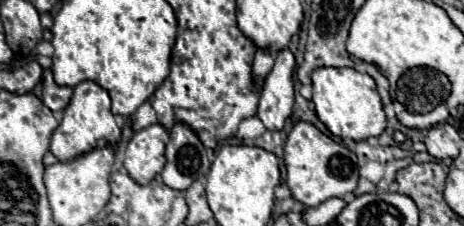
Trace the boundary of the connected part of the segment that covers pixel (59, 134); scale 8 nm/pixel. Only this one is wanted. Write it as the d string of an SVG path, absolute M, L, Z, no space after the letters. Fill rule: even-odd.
M82 81L80 85L74 87L74 95L68 103L68 107L64 109L64 117L62 123L58 125L58 129L52 133L52 145L50 151L58 157L58 161L66 163L72 161L80 155L90 153L92 149L100 149L100 147L114 147L118 149L118 145L122 143L122 133L120 127L114 121L114 115L110 111L110 97L108 91L102 89L98 83L94 81Z

